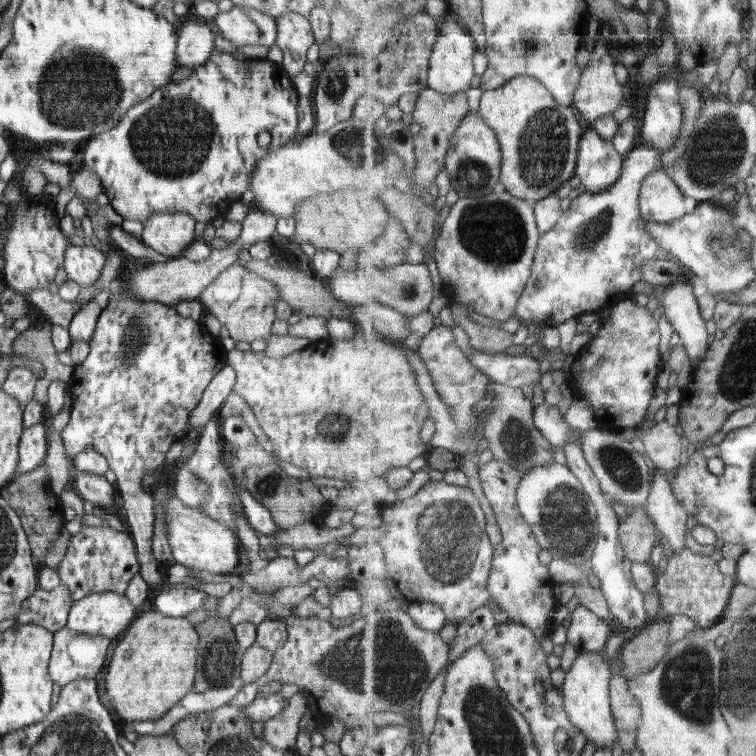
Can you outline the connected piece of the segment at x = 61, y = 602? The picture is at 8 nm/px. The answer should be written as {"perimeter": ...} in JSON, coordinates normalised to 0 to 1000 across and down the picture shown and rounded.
{"perimeter":[[[85,772],[67,782],[48,779],[29,796],[22,823],[53,828],[70,839],[87,828],[97,796]]]}

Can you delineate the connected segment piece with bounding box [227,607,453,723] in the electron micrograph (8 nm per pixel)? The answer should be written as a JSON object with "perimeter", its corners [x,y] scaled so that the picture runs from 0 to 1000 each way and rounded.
{"perimeter":[[[509,803],[485,804],[474,816],[454,824],[425,820],[419,816],[390,815],[384,815],[376,821],[380,847],[369,860],[361,862],[361,874],[354,886],[335,903],[319,903],[320,909],[300,933],[327,935],[339,925],[345,907],[357,902],[370,902],[370,905],[394,907],[394,915],[405,923],[406,943],[411,944],[419,956],[426,952],[435,955],[447,952],[447,942],[450,942],[447,937],[452,937],[452,931],[460,934],[458,947],[471,950],[474,937],[479,937],[476,947],[500,944],[500,942],[511,946],[511,939],[521,939],[522,950],[526,946],[537,946],[537,939],[545,939],[545,937],[529,937],[529,929],[534,923],[542,923],[542,921],[545,926],[560,923],[571,903],[599,876],[598,865],[595,865],[598,857],[583,836],[558,831],[541,808]]]}

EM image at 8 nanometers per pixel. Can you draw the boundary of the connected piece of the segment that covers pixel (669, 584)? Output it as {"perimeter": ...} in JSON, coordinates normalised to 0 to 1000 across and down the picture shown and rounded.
{"perimeter":[[[905,724],[898,733],[892,730],[881,755],[872,762],[868,776],[876,786],[884,813],[906,812],[919,820],[925,831],[937,831],[962,819],[958,812],[966,802],[975,770],[976,762],[970,763],[958,758],[952,745],[942,735],[921,733],[915,725]]]}

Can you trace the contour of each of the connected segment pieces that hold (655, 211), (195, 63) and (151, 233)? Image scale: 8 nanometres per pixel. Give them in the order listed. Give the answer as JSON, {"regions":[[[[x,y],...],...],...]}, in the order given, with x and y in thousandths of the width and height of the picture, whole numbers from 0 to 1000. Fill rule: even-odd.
{"regions":[[[[876,224],[852,238],[847,267],[853,288],[868,294],[899,291],[902,286],[921,280],[929,269],[907,257],[889,229]]],[[[246,32],[235,40],[231,77],[235,83],[235,108],[243,107],[257,91],[270,86],[284,63],[284,44],[265,32]]],[[[206,280],[190,292],[185,316],[204,332],[234,341],[257,317],[259,291],[241,280]]]]}

